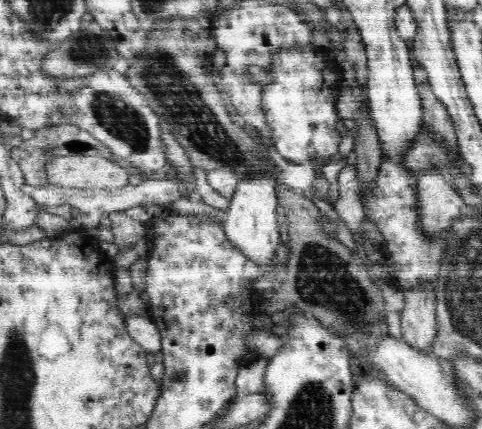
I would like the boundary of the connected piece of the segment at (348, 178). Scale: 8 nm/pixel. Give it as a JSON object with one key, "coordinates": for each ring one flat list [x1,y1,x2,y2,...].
{"coordinates":[[346,166,338,175,339,197,332,204,352,234,364,235,362,221,366,219,364,205,360,200,360,182,354,166]]}

